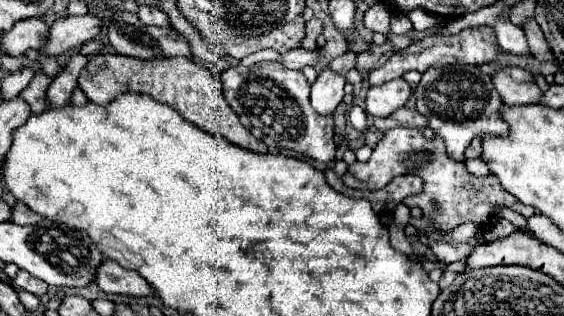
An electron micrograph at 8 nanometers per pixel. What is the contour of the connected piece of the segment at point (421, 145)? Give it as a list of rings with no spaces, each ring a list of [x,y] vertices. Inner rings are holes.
[[[394,127],[384,133],[384,137],[374,147],[372,157],[366,163],[356,161],[348,167],[342,181],[346,187],[372,191],[386,187],[398,175],[418,175],[424,179],[426,189],[430,189],[430,219],[436,221],[438,231],[452,231],[456,225],[464,221],[474,221],[478,225],[486,225],[490,211],[494,205],[504,205],[508,209],[518,211],[524,217],[534,215],[534,209],[520,203],[512,197],[494,175],[488,177],[474,177],[466,171],[464,163],[452,161],[444,153],[444,145],[438,137],[432,141],[424,139],[418,129],[408,127]]]

